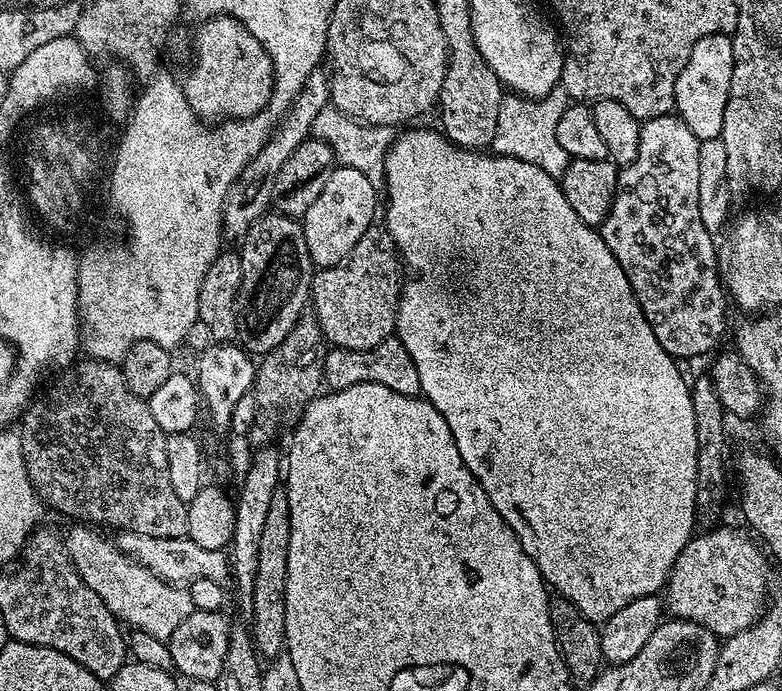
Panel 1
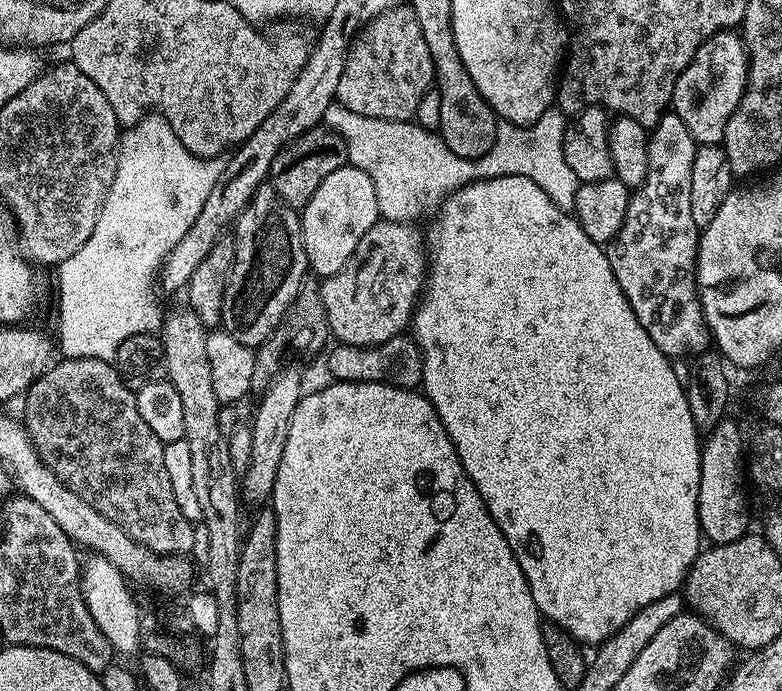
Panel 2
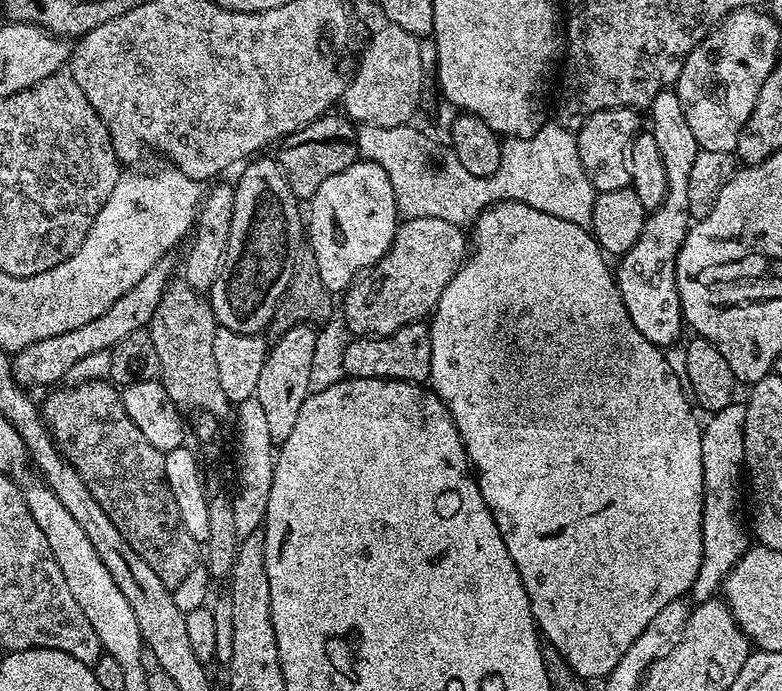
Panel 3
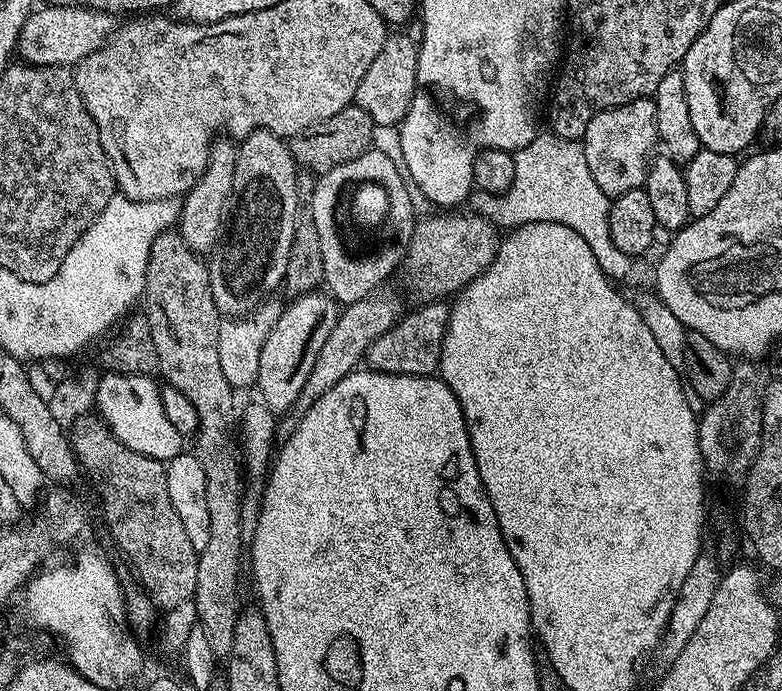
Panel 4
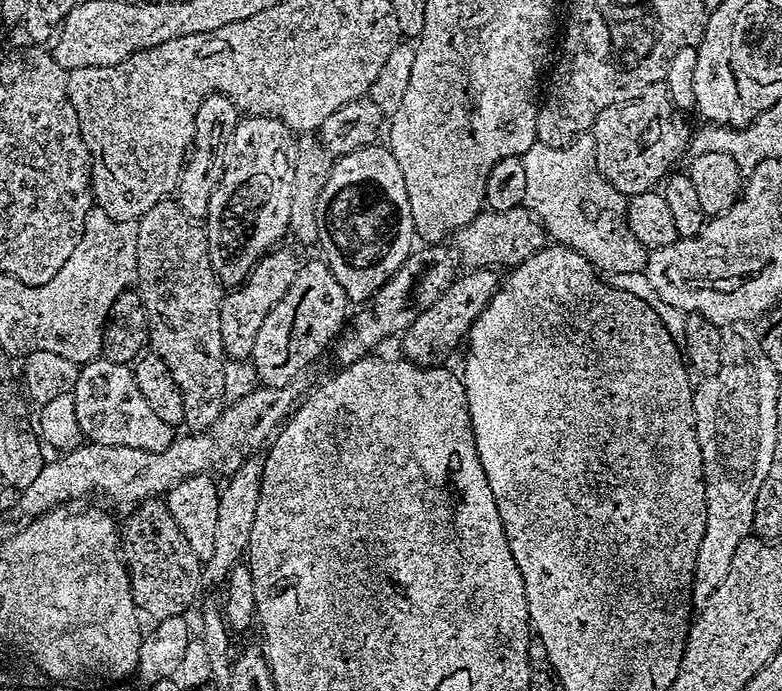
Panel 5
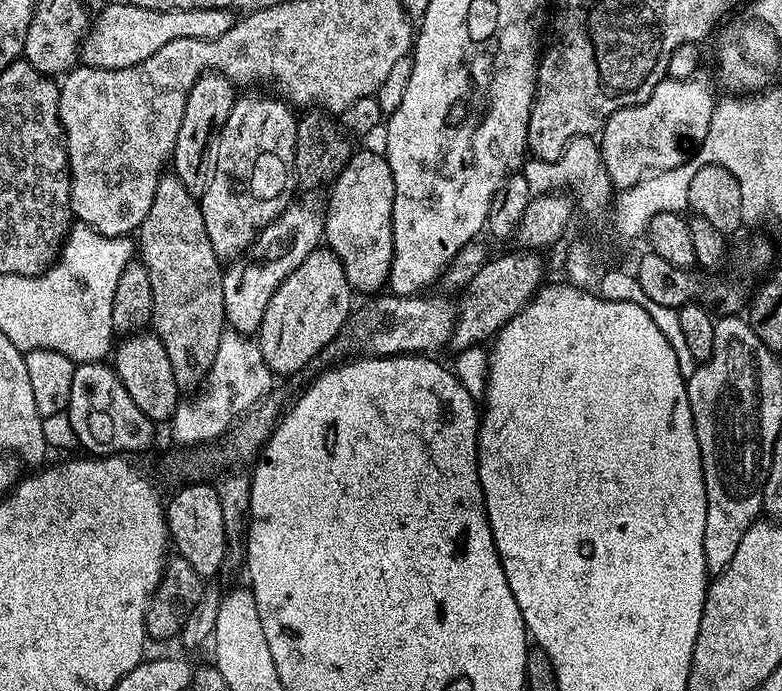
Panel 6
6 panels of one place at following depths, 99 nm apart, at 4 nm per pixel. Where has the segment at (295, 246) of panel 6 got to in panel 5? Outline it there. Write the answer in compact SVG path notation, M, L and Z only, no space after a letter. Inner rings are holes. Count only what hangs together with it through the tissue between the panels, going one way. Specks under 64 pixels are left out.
M277 247L267 256L263 256L256 267L248 273L247 280L240 287L231 289L221 299L222 346L229 361L244 362L251 357L254 341L258 339L258 330L262 330L262 322L266 322L266 314L274 310L282 294L286 294L290 282L294 282L298 267L298 259L296 260L295 256L297 253L291 247L284 247Z

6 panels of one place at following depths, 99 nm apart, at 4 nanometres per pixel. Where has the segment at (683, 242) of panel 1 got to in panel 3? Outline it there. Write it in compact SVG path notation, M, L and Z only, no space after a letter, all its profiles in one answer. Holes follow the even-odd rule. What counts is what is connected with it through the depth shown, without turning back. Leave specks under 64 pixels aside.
M665 90L654 98L650 109L652 124L650 130L658 141L658 150L662 150L662 158L666 166L668 193L662 206L651 209L647 213L642 232L638 234L638 242L634 242L625 256L619 257L615 265L616 285L622 294L622 302L638 330L642 330L642 338L663 350L675 345L680 331L685 331L684 315L678 298L678 282L676 281L676 259L680 253L682 242L690 227L686 189L690 183L690 170L694 167L694 158L702 149L694 142L694 133L686 123L686 114L682 111L682 102L675 90Z

